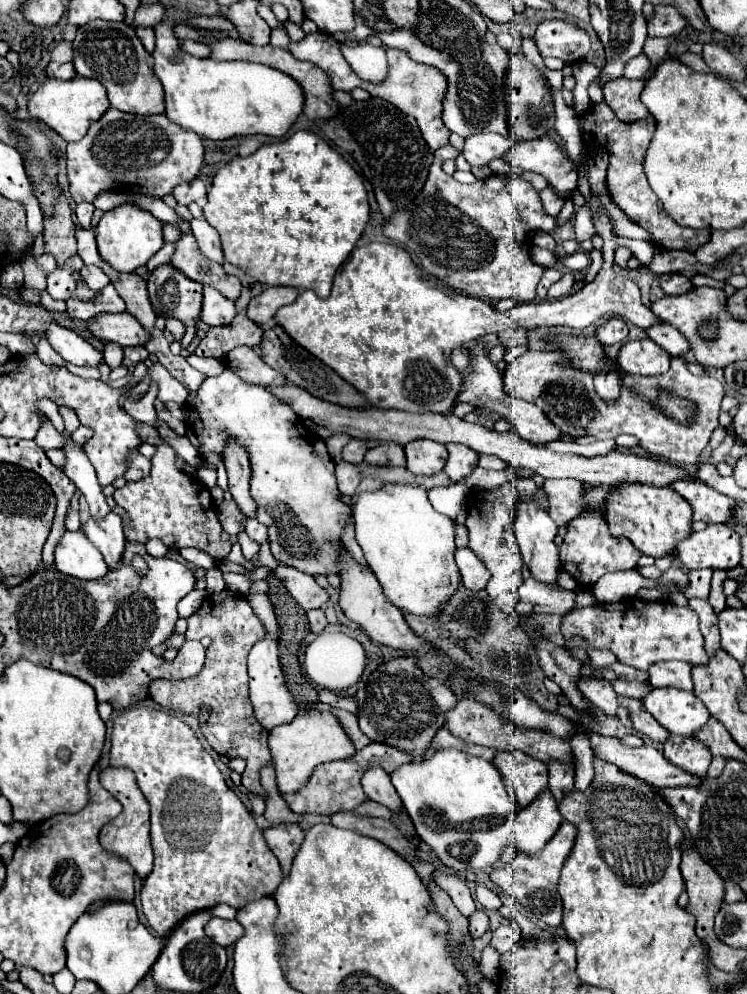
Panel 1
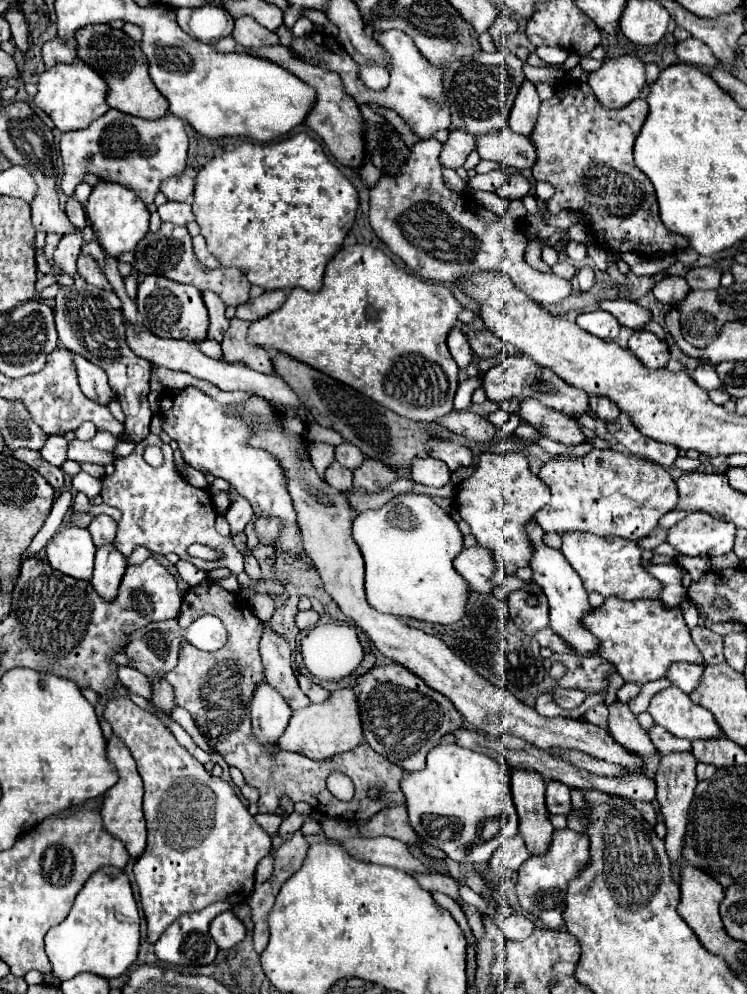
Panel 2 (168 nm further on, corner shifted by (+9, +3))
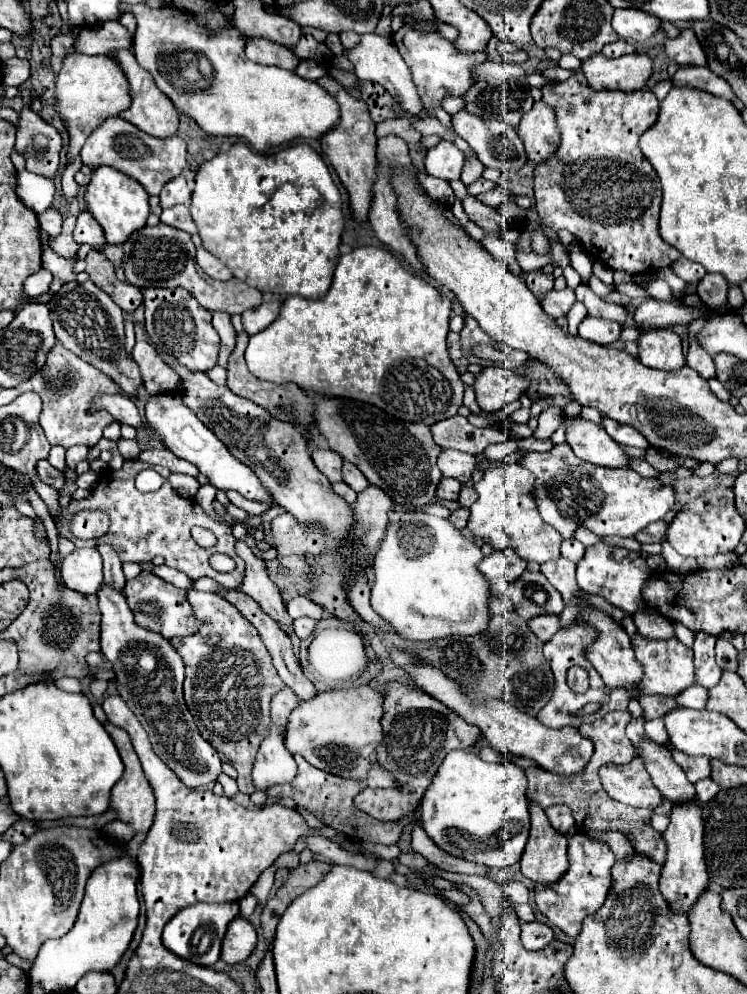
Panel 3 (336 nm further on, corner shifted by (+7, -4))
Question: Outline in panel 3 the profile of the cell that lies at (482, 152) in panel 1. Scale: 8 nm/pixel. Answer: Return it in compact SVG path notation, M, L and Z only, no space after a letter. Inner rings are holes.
M440 141L426 153L426 171L446 181L458 179L464 165L464 153L452 141Z

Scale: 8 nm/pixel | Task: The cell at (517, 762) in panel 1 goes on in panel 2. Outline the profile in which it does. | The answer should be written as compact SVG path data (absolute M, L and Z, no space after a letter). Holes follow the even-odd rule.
M512 770L512 796L520 820L520 834L526 840L530 854L544 854L552 840L552 824L544 804L546 782L538 772Z

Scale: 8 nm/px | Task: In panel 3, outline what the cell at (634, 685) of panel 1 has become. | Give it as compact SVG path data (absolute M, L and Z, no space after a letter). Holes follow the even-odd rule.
M642 695L640 705L644 709L646 719L662 719L670 711L678 709L678 703L672 697L662 697L662 695Z

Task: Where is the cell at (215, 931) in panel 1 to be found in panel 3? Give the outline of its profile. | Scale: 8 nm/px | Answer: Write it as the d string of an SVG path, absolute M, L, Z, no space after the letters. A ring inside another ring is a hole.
M236 917L228 931L226 931L226 937L222 941L222 953L220 953L220 959L234 965L234 963L240 963L240 961L246 961L254 947L256 947L256 941L258 941L258 935L256 935L256 929L250 921L242 919L242 917Z

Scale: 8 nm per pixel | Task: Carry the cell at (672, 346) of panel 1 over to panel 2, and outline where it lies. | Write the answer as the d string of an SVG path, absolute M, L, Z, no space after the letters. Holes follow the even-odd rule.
M602 300L600 308L616 316L616 320L630 328L630 330L644 330L644 326L652 320L652 314L638 306L636 302L626 302L626 300Z

